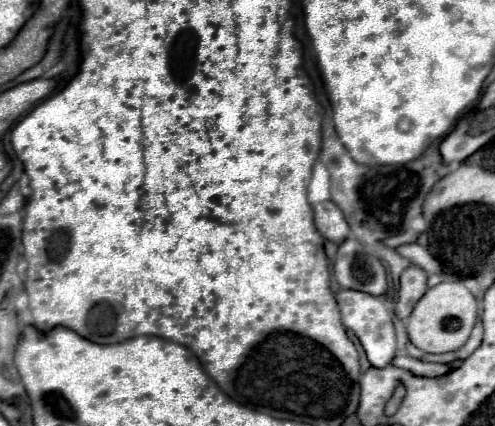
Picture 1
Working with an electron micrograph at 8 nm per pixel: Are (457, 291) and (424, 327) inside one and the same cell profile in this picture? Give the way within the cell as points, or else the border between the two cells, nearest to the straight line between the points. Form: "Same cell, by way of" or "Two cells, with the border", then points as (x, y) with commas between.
Same cell, by way of (445, 306)

